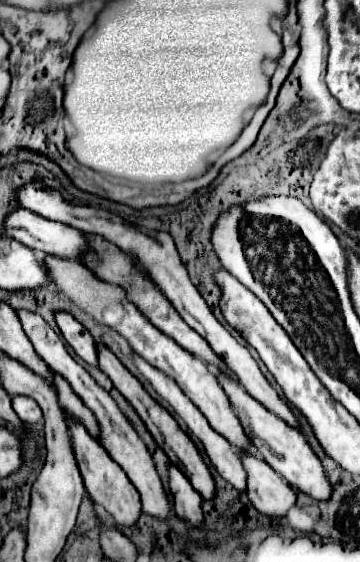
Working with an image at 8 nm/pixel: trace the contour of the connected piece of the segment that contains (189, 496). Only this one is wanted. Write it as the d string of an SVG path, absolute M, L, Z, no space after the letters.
M171 466L169 470L169 488L175 496L173 508L175 508L177 518L187 522L187 526L191 528L201 528L203 526L203 510L201 510L203 498L197 494L197 490L187 482L187 478L183 478L179 468L175 466Z

